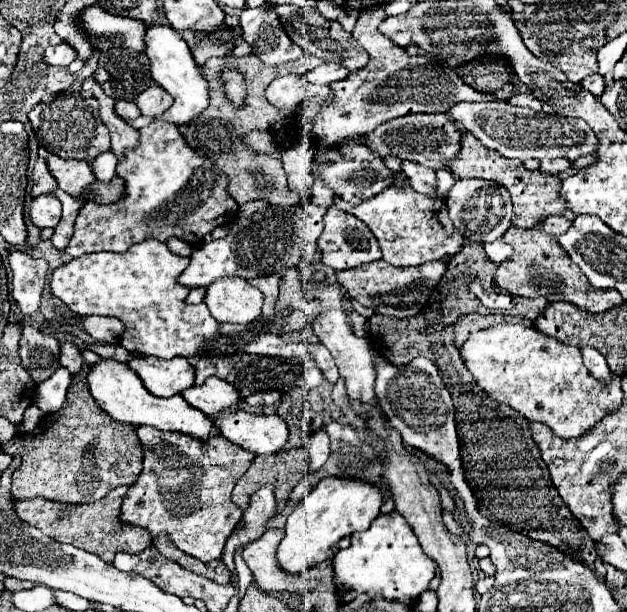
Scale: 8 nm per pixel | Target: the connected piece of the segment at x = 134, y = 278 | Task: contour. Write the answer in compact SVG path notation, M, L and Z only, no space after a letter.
M146 240L142 244L132 246L126 254L94 252L56 268L50 278L50 292L52 296L60 298L74 314L80 316L98 314L98 316L112 316L122 320L124 332L120 338L120 346L124 346L130 354L150 354L166 360L174 356L192 358L202 350L206 350L206 344L212 338L216 338L220 332L218 332L218 322L210 316L208 306L204 302L194 306L184 302L190 290L186 286L180 286L176 278L182 274L188 262L190 262L188 258L172 254L164 242Z

